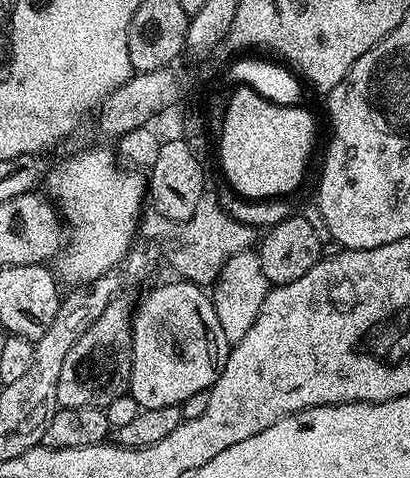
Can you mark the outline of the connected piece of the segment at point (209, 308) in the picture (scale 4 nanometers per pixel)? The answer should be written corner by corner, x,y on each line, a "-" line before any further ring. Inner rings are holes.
186,281
163,283
140,303
131,321
131,382
129,394
142,410
180,406
193,393
210,391
225,369
229,344
221,329
212,296
202,286

